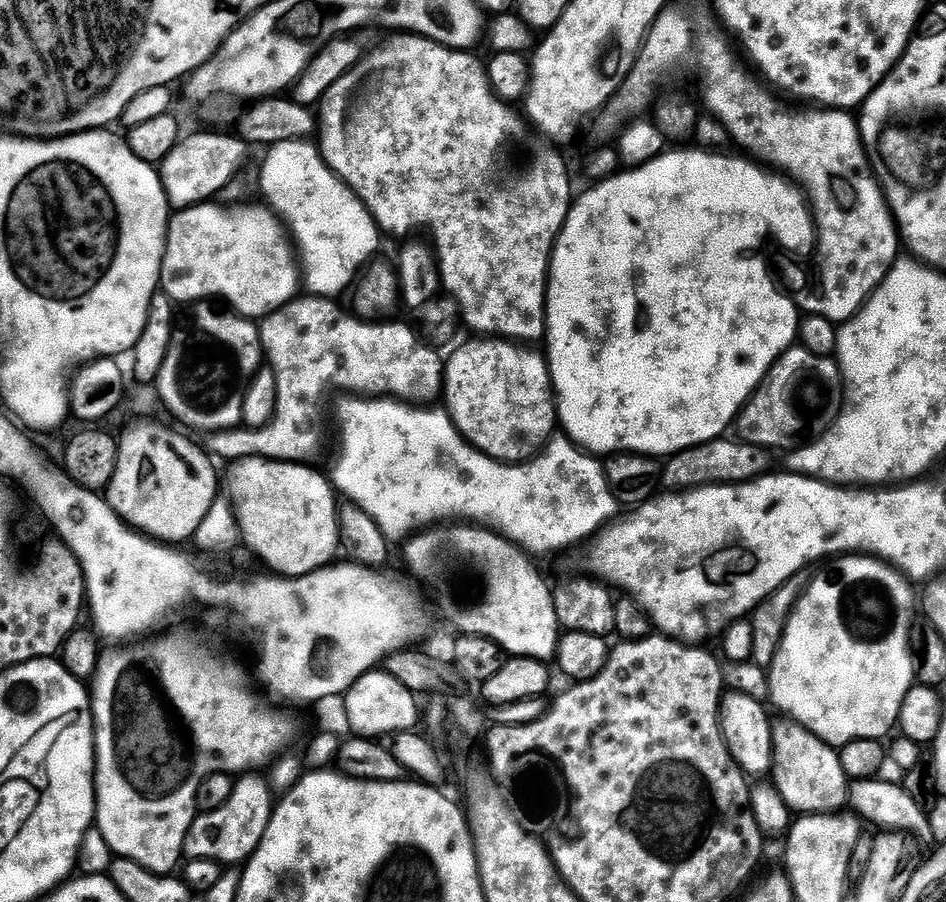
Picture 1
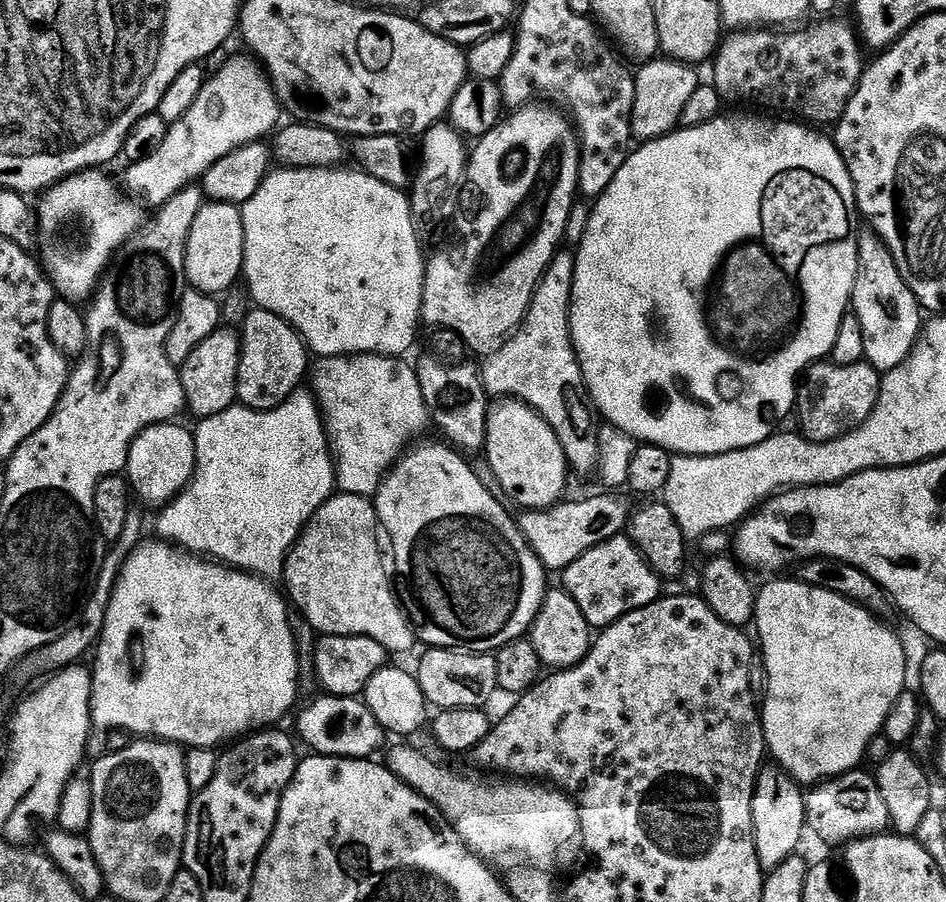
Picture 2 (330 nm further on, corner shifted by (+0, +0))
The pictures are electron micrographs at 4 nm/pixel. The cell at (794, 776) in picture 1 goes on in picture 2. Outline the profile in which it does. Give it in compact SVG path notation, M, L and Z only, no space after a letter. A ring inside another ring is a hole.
M853 770L831 780L825 780L807 793L804 802L806 824L820 840L828 844L845 845L857 838L884 834L889 831L887 806L876 785L875 775Z

